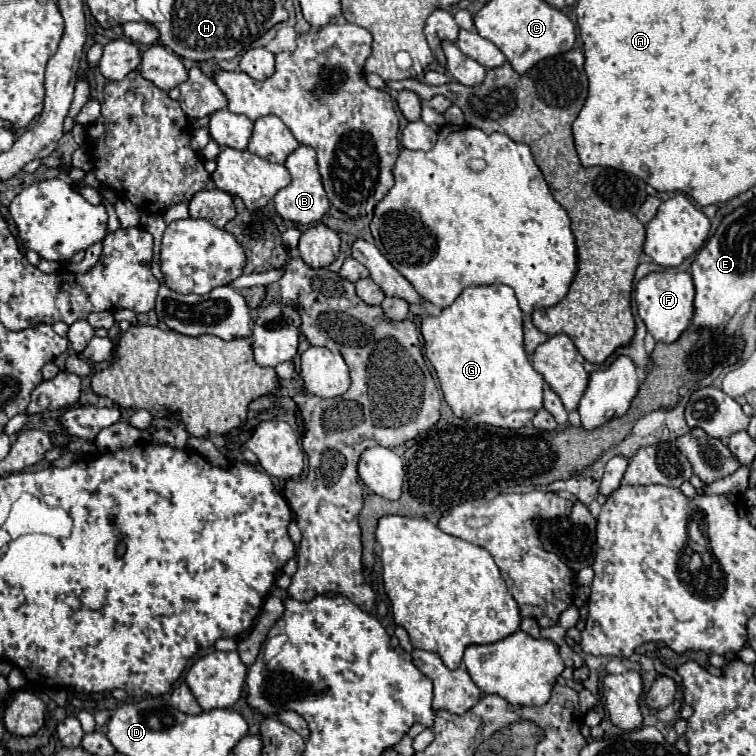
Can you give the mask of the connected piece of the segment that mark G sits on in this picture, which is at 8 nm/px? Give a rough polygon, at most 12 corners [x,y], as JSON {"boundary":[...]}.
{"boundary":[[508,285],[420,325],[456,417],[520,429],[544,379]]}

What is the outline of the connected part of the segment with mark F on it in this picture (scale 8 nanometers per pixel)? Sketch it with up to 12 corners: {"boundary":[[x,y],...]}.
{"boundary":[[684,271],[636,283],[638,315],[654,341],[674,343],[694,315]]}

